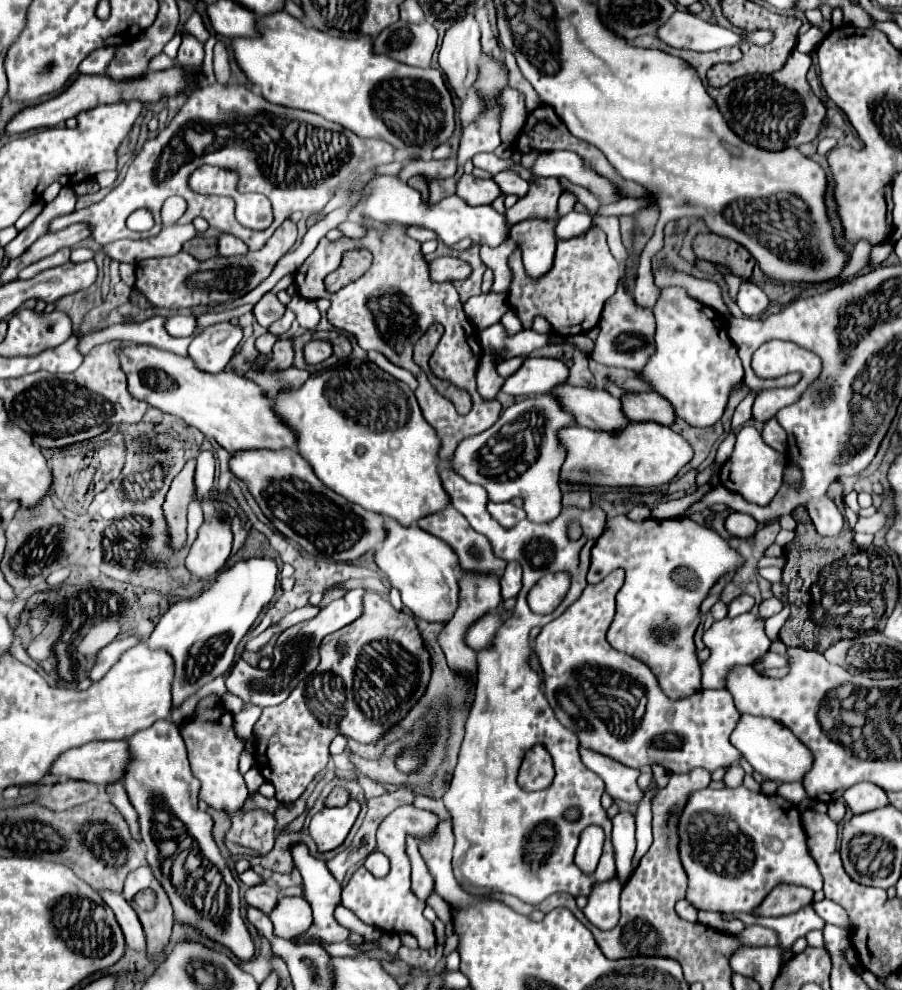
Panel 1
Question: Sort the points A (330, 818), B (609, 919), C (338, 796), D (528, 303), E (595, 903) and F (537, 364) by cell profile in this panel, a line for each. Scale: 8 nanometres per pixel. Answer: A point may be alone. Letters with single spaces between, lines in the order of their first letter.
A
B E
C
D
F

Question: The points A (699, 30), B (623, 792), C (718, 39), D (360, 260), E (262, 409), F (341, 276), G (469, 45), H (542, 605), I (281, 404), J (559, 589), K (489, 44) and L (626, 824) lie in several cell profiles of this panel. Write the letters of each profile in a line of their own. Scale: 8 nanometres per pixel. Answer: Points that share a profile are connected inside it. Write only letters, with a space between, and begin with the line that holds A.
A C
B
D F
E
G
H J
I
K
L

